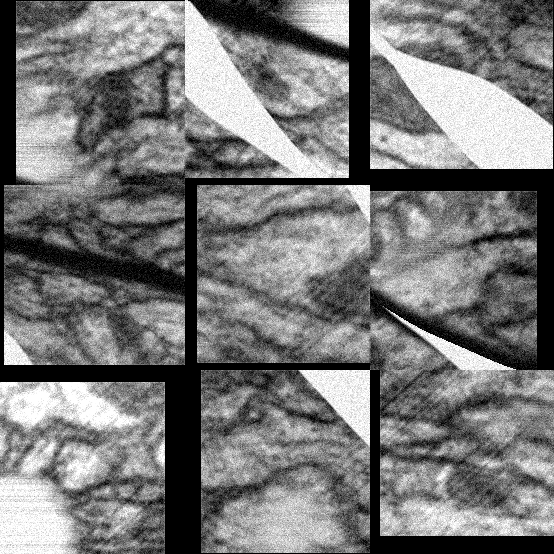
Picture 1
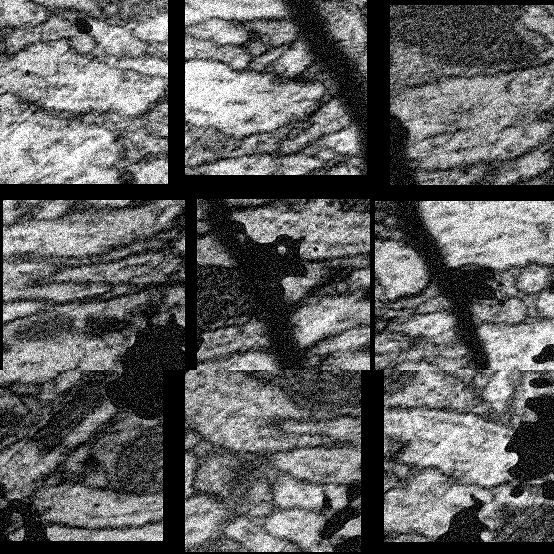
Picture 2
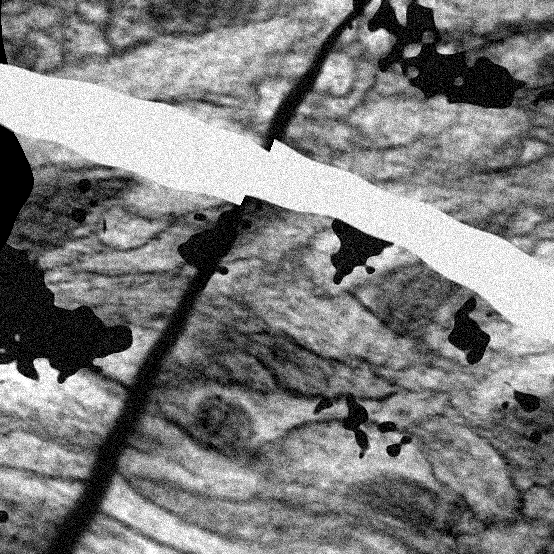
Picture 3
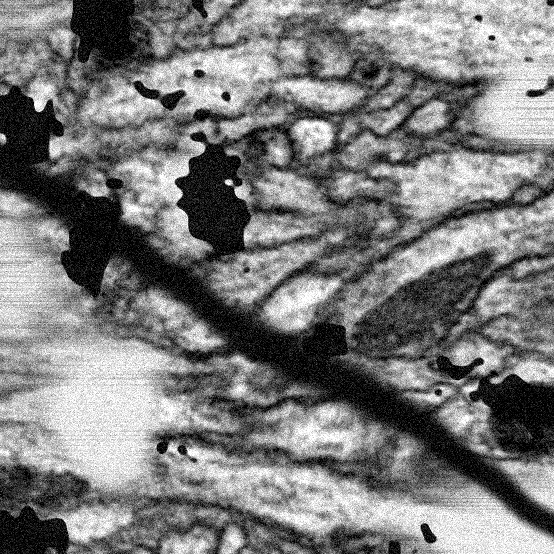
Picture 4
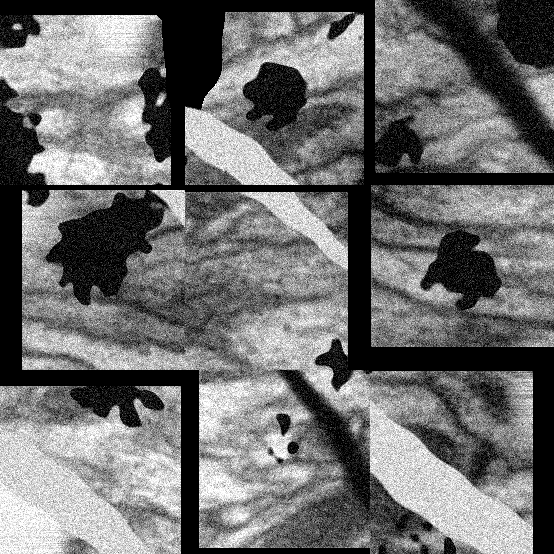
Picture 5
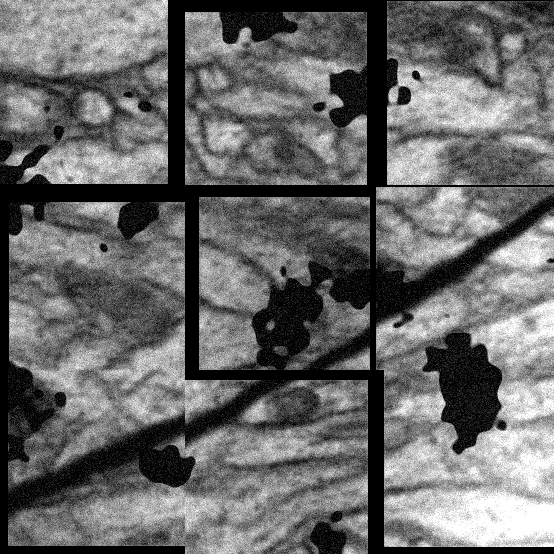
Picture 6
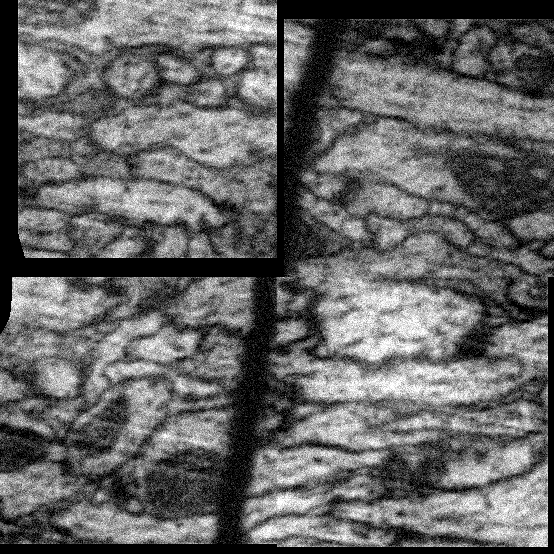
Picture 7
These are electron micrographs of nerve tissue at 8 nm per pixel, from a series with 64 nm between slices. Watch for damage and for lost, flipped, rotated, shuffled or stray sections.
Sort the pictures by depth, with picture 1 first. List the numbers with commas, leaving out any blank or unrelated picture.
1, 2, 7, 5, 3, 6, 4

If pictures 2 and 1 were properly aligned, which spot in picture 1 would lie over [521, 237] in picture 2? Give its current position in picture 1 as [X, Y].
[19, 386]

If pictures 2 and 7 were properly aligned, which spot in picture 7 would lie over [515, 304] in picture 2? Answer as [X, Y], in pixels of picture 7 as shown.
[209, 83]

